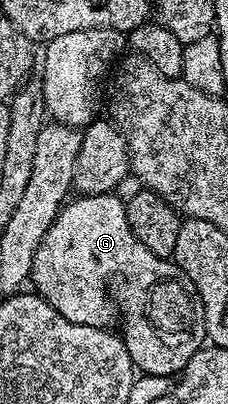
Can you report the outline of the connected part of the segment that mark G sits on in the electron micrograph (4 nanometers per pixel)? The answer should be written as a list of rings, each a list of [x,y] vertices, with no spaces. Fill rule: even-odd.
[[[114,192],[109,194],[84,194],[76,197],[76,199],[76,202],[74,200],[68,201],[60,210],[55,217],[54,224],[49,228],[49,232],[45,232],[45,236],[37,248],[37,256],[33,256],[33,268],[31,269],[29,282],[34,293],[38,294],[40,298],[44,298],[53,308],[57,308],[57,312],[61,312],[61,316],[65,316],[65,320],[69,320],[73,324],[107,328],[112,325],[110,322],[115,322],[119,318],[120,324],[123,325],[121,337],[136,371],[145,374],[178,375],[189,364],[192,356],[203,349],[207,338],[205,312],[201,304],[201,296],[197,292],[193,280],[189,280],[189,276],[185,276],[185,272],[175,265],[174,261],[153,256],[153,252],[149,252],[149,248],[145,248],[145,244],[141,244],[141,240],[137,240],[137,236],[133,236],[133,228],[129,228],[129,220],[127,219],[127,204],[122,202]]]

